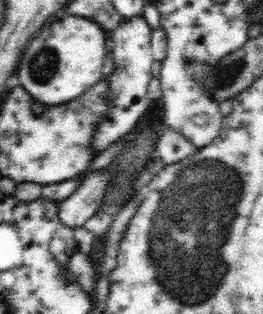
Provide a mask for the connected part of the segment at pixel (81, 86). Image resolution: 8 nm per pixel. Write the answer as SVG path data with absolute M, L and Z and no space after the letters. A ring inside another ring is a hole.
M77 16L64 17L54 26L41 29L30 40L28 48L20 56L16 83L22 85L42 104L58 105L80 97L88 89L94 87L96 83L105 79L102 74L102 67L104 67L104 59L108 53L105 48L108 34L98 23Z

